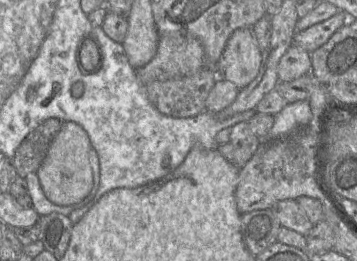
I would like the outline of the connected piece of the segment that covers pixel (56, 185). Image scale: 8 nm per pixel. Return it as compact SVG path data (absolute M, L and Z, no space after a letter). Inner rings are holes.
M71 121L63 122L37 170L37 176L46 197L56 205L68 206L81 202L84 206L94 199L100 183L100 165L97 152L82 126Z

